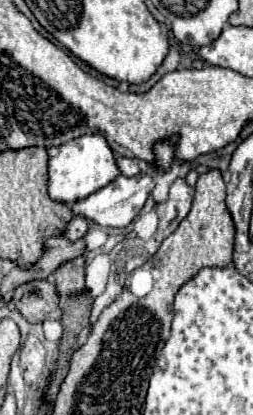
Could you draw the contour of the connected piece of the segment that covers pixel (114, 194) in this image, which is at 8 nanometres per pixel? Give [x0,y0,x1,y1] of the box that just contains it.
[73,139,173,229]

